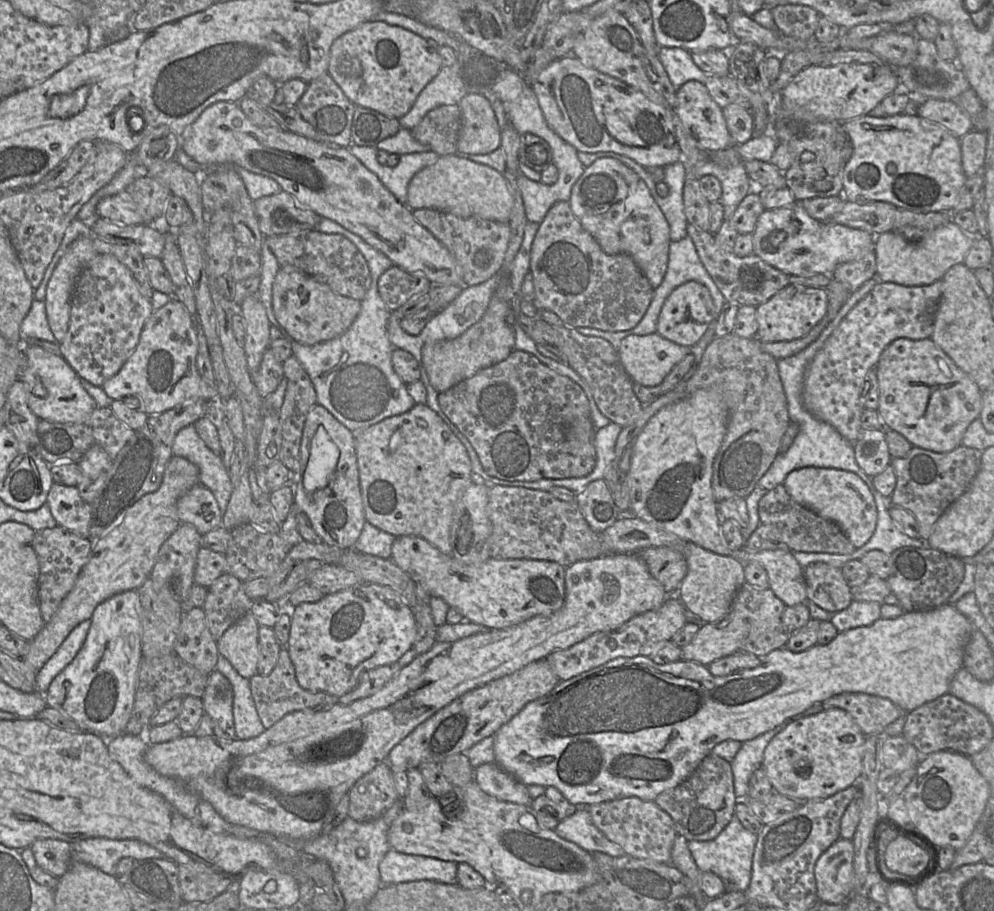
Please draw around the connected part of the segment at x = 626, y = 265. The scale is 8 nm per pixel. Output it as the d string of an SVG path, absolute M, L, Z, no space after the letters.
M568 202L555 203L539 223L530 252L529 273L534 287L534 305L538 310L555 313L568 327L590 327L619 332L634 328L642 319L653 296L648 279L628 254L606 254L571 211Z

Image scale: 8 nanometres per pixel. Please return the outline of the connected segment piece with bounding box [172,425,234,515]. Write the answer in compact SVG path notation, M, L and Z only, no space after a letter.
M194 425L179 430L172 451L174 455L184 457L198 467L200 484L211 490L223 515L234 487L221 455L206 446Z

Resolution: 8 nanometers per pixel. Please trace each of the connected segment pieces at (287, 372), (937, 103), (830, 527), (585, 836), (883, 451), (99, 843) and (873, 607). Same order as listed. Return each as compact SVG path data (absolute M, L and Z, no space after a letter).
M294 356L283 362L283 371L284 378L287 381L287 387L283 404L279 410L279 422L282 433L282 445L279 461L282 462L291 472L299 473L301 467L300 448L304 424L309 411L317 403L317 397L309 375Z
M928 99L919 106L917 116L940 124L958 138L973 130L970 118L954 101Z
M783 484L763 496L758 505L758 514L761 524L773 525L779 529L783 542L792 552L847 555L856 549L837 524L796 503Z
M578 807L575 813L561 820L554 831L588 852L602 852L612 857L626 854L594 825L587 807Z
M885 429L863 431L853 443L853 449L858 466L871 478L881 474L891 464Z
M92 837L72 845L72 859L93 866L103 873L115 876L116 865L121 858L134 860L160 859L164 855L156 848L136 839L109 839Z
M853 600L846 609L832 617L831 623L839 633L858 627L870 626L881 618L880 610L881 604L879 603Z

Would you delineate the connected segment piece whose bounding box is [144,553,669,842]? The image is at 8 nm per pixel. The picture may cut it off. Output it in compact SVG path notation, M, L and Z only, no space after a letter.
M616 553L605 554L601 557L578 561L565 570L565 601L563 606L556 612L547 616L535 616L517 625L505 628L489 630L460 639L455 642L435 643L430 650L418 655L411 663L402 667L396 676L375 694L354 701L348 705L339 703L329 707L319 707L313 709L303 709L291 712L281 718L272 727L266 729L255 738L248 740L227 741L219 739L214 735L208 737L196 737L193 734L184 734L177 739L162 743L150 744L144 754L144 760L159 774L174 778L200 796L202 800L208 801L219 815L227 822L248 827L262 833L269 833L279 838L287 838L294 842L306 842L324 834L323 827L333 818L333 812L342 799L343 795L349 793L353 785L365 774L374 769L378 764L387 760L390 751L409 735L418 725L426 721L437 711L451 703L456 698L483 686L491 681L510 675L526 665L544 659L554 651L567 649L600 631L613 630L635 617L636 615L657 609L669 597L664 587L649 572L646 563L636 553Z

